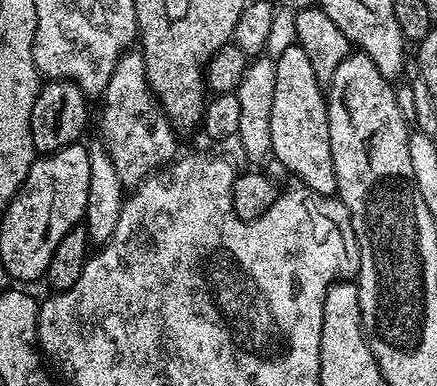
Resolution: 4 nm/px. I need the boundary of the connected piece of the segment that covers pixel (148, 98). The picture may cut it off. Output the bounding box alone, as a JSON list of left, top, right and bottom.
[100,49,178,189]

